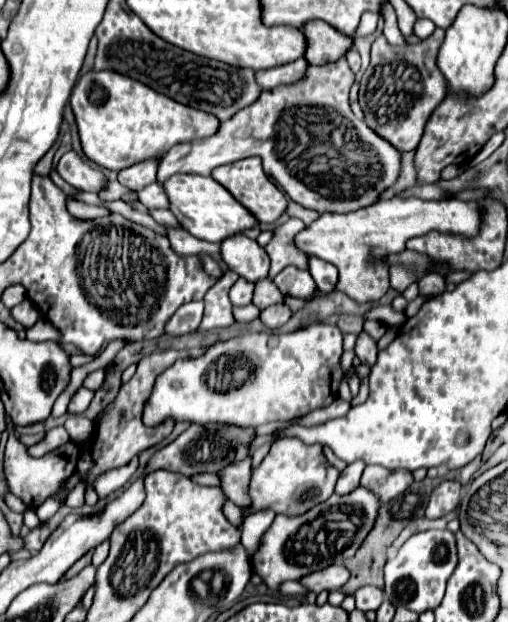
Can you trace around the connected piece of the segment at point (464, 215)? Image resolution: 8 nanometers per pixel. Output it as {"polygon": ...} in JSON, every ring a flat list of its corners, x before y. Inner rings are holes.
{"polygon":[[390,198,378,200,372,206,348,212,348,214,320,214,308,228,304,228,294,238,294,246,306,256,322,258,334,264,340,272,340,280,336,290,348,294,360,302,376,302,380,300,388,284,388,266,380,262,382,256,402,252,406,248,406,240,414,236,422,236,430,230,454,232,472,236,480,228,480,210,478,202,462,202,462,200,432,200,424,202,418,198],[370,256,376,260,372,262]]}

